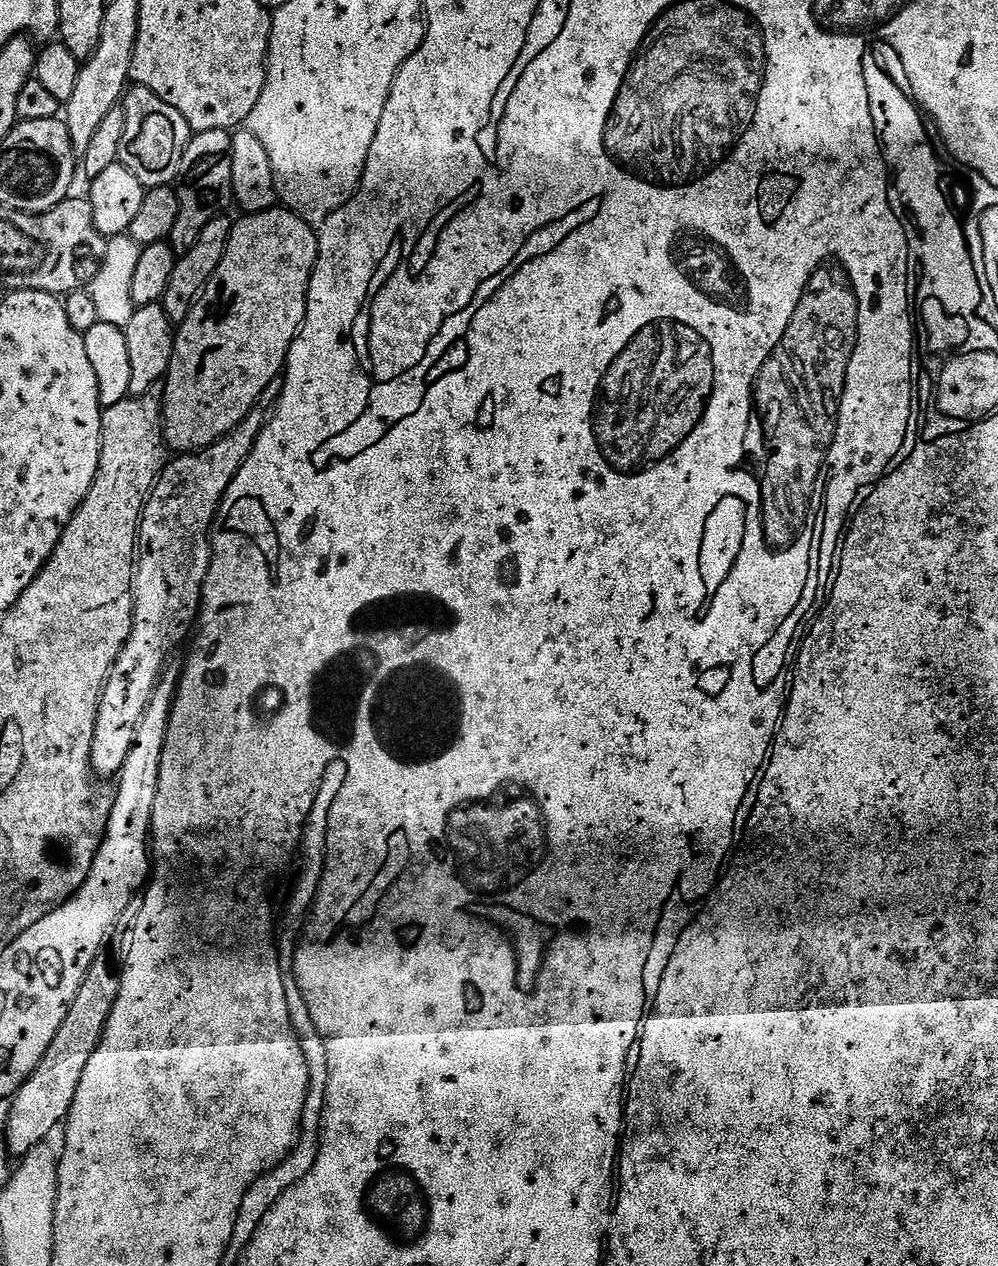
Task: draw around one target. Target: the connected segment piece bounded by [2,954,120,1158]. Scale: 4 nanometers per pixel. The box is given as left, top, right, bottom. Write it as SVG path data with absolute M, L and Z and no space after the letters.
M101 954L94 958L94 962L90 962L90 970L86 970L86 978L82 978L82 986L78 986L78 998L74 998L66 1014L66 1022L58 1026L58 1034L54 1034L50 1050L42 1054L42 1062L38 1062L34 1074L30 1074L28 1081L11 1097L8 1125L2 1133L3 1139L8 1142L9 1157L25 1156L34 1146L45 1143L49 1139L48 1135L55 1128L57 1131L67 1120L70 1106L74 1106L78 1082L82 1082L82 1074L90 1058L94 1058L94 1050L98 1050L120 989L117 965L112 965L106 956Z

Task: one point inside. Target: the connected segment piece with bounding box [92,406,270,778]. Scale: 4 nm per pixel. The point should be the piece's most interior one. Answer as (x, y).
(173, 547)

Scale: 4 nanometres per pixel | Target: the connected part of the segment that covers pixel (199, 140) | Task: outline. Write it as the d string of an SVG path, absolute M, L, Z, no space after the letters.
M222 130L198 132L189 140L182 154L180 172L176 175L174 187L178 198L178 222L170 237L173 252L183 254L198 242L198 234L206 230L206 225L214 218L225 215L233 203L232 171L230 170L230 146L232 138Z

